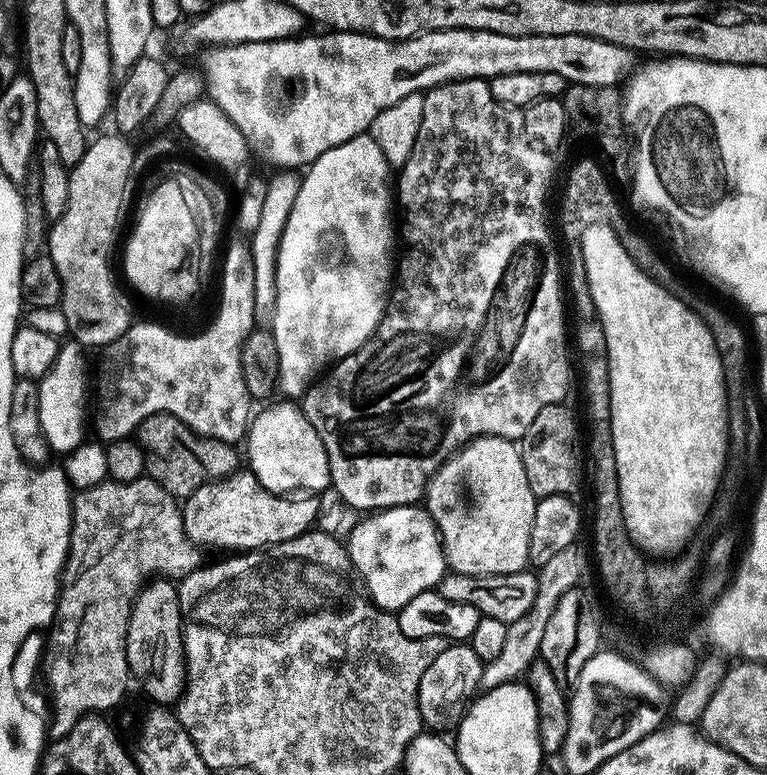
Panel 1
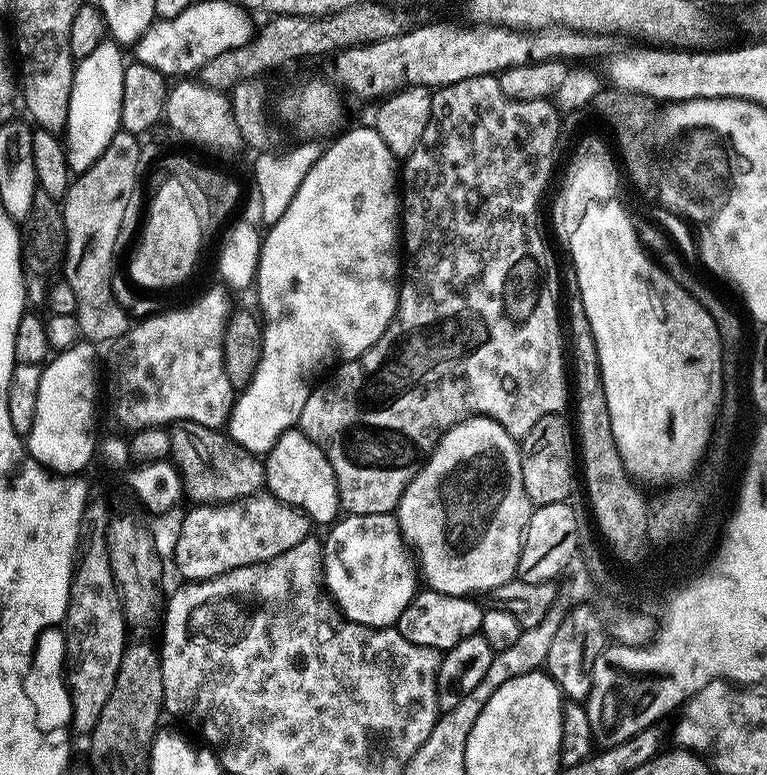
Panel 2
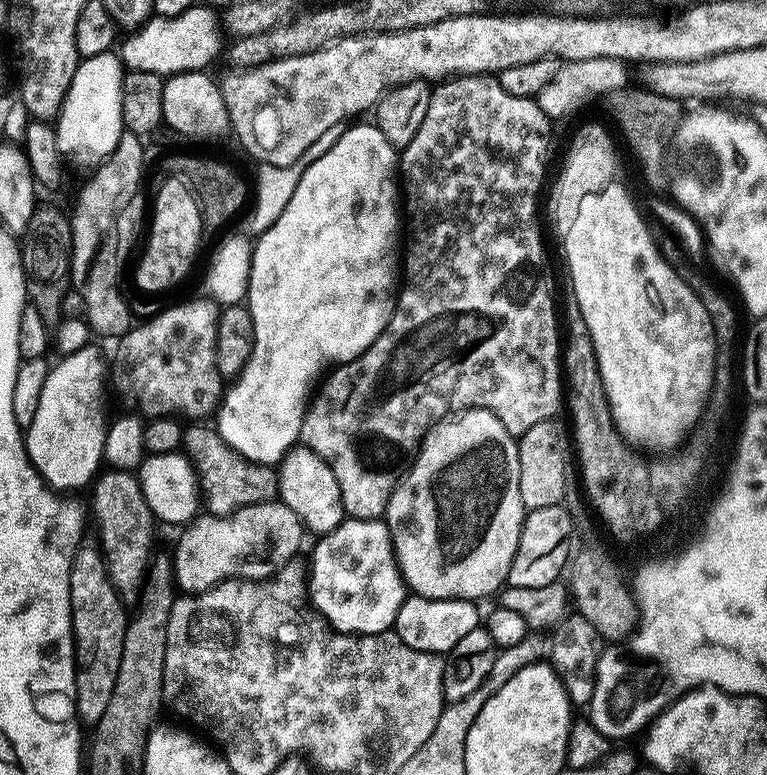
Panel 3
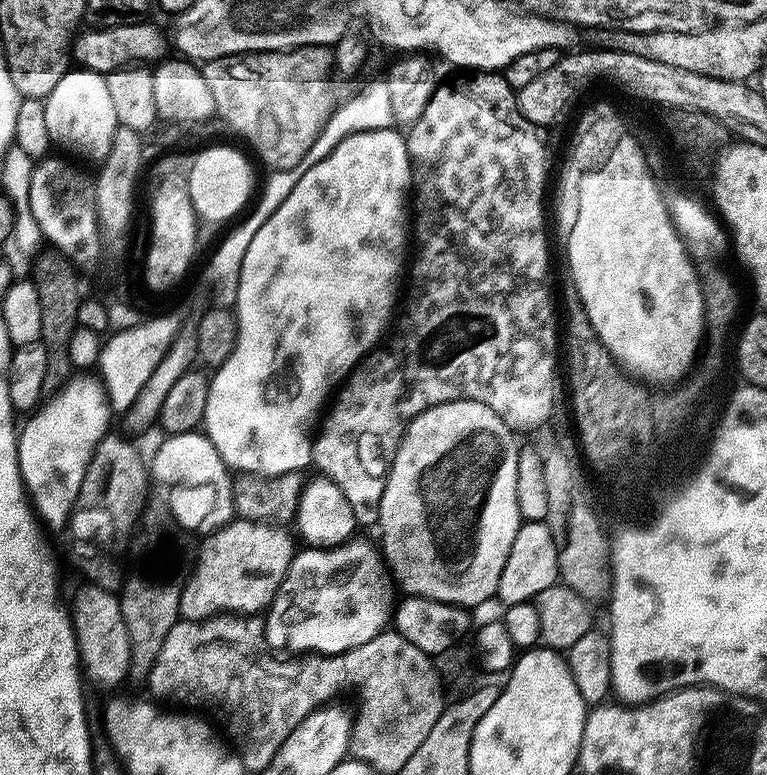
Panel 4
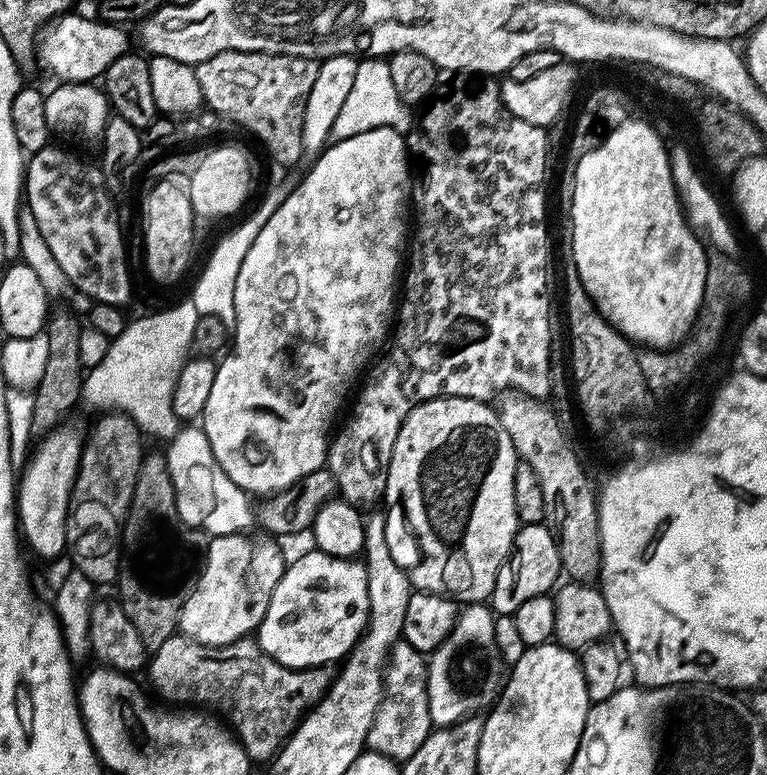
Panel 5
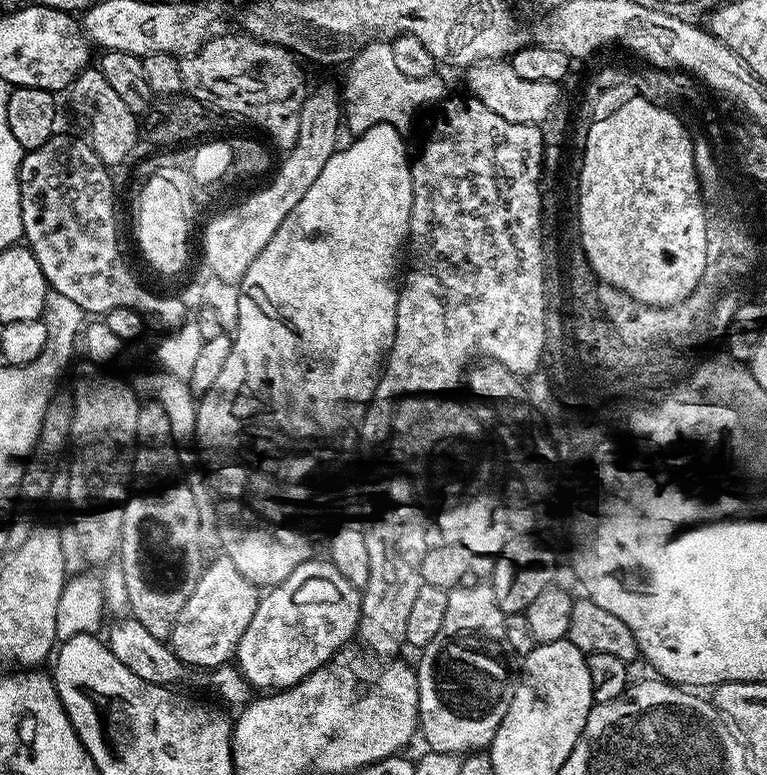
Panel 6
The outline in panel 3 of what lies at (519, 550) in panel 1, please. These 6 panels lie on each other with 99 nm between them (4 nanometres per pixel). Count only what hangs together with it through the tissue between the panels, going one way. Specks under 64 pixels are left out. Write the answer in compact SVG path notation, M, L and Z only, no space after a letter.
M469 408L436 423L420 441L411 464L392 492L386 513L392 550L405 585L415 595L435 600L480 602L491 592L499 593L508 579L510 562L514 562L526 515L522 494L518 494L517 437L508 433L493 412Z

